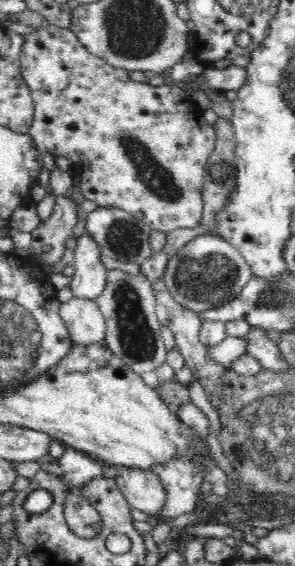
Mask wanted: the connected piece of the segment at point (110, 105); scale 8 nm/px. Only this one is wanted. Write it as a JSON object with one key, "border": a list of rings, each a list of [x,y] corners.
{"border":[[[54,25],[48,28],[39,28],[33,36],[26,36],[22,54],[20,54],[20,65],[22,65],[22,77],[31,90],[31,97],[34,101],[33,123],[29,129],[29,136],[32,138],[40,155],[52,154],[53,156],[68,156],[70,152],[80,152],[82,160],[82,172],[80,172],[79,186],[85,200],[93,200],[98,207],[114,207],[128,211],[131,215],[138,217],[144,224],[150,225],[153,231],[169,235],[176,229],[191,229],[200,224],[203,217],[203,182],[206,167],[216,148],[215,128],[211,128],[204,119],[203,110],[196,107],[190,99],[190,92],[176,84],[172,86],[161,85],[152,87],[148,83],[132,82],[128,77],[128,71],[118,70],[107,64],[102,58],[93,56],[88,52],[76,37],[76,34],[68,28],[57,28]]]}

